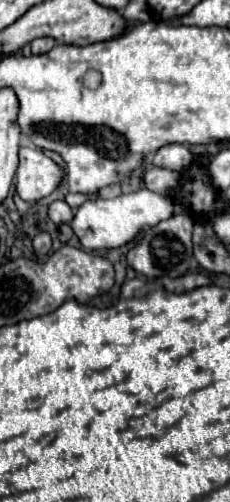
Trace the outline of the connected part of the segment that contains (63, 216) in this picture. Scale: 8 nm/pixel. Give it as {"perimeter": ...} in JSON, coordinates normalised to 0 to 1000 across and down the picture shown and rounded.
{"perimeter":[[[226,400],[209,408],[209,432],[226,444],[261,448],[261,444],[296,444],[313,436],[313,420],[287,408],[287,400]]]}

